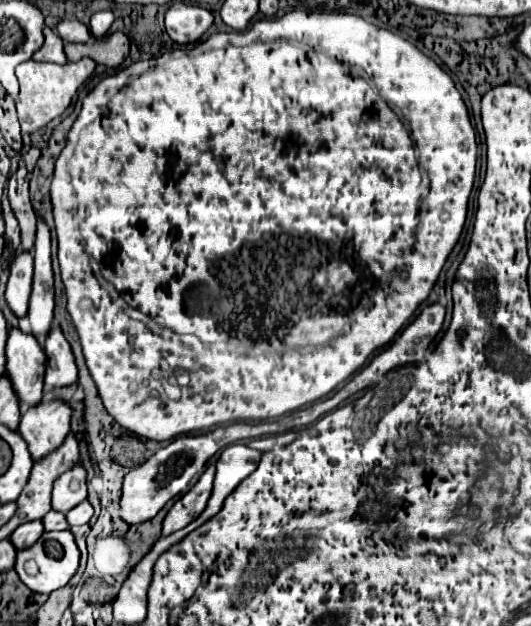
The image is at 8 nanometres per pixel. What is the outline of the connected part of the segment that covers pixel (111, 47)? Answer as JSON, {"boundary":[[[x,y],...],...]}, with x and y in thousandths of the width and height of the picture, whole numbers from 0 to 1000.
{"boundary":[[[218,50],[218,53],[207,53],[203,65],[169,65],[169,69],[124,69],[121,75],[124,81],[124,91],[128,97],[151,97],[154,91],[169,91],[173,97],[188,101],[188,104],[200,104],[200,107],[226,107],[234,101],[234,94],[241,91],[245,85],[245,62],[230,53],[230,50]]]}

